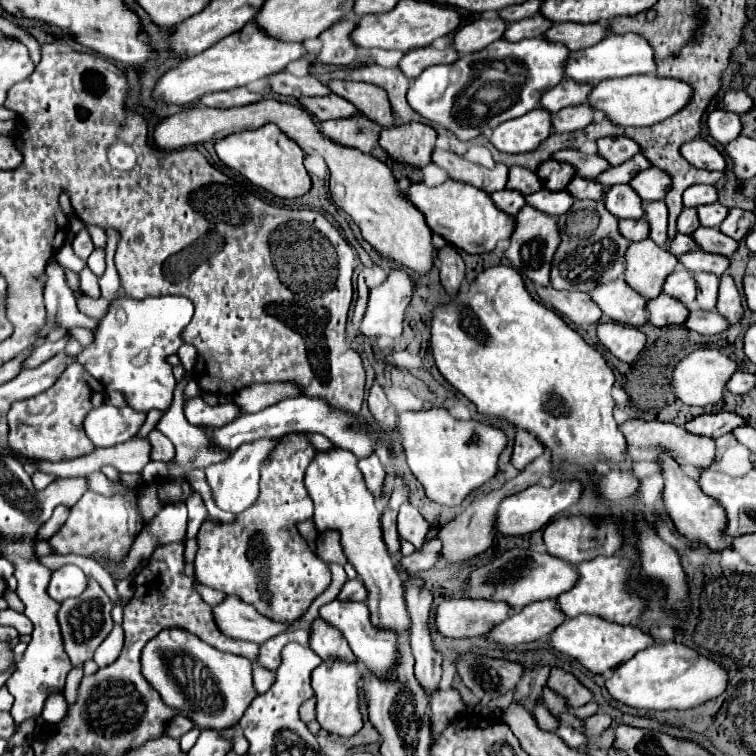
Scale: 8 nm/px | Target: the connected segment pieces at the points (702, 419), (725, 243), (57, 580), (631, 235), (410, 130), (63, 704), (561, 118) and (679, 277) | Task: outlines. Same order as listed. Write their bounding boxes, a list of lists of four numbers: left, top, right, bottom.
[[687,412,747,438],[693,226,739,256],[47,564,87,602],[619,218,649,240],[379,122,437,168],[41,692,67,722],[553,104,595,132],[663,268,695,304]]

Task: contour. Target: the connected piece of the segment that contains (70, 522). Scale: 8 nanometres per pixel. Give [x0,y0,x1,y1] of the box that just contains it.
[49,490,141,562]

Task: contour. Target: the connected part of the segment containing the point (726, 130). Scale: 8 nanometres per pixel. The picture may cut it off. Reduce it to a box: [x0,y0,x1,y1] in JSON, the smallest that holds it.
[707,108,743,144]

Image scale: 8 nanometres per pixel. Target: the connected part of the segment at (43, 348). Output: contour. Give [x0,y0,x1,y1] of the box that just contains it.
[25,338,67,368]

